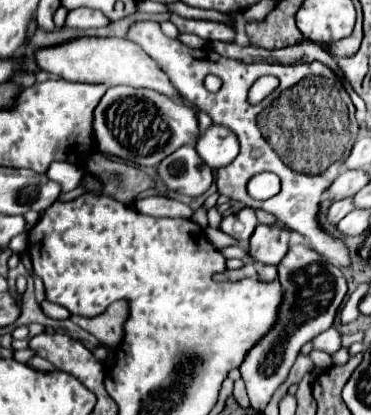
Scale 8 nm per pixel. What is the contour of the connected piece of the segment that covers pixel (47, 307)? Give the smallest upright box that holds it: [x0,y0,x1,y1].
[40,300,71,320]

